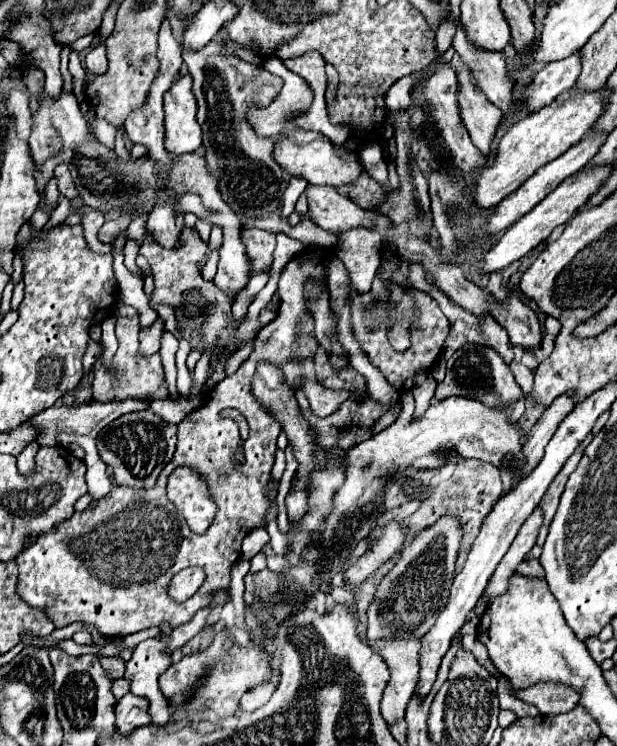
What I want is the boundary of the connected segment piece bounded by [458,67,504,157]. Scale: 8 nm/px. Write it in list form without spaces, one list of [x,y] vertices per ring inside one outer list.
[[[466,67],[460,69],[458,81],[460,81],[458,103],[460,103],[462,121],[472,137],[472,143],[482,151],[482,155],[490,157],[490,143],[492,143],[504,115],[476,89],[474,79],[470,77],[470,69],[466,69]]]

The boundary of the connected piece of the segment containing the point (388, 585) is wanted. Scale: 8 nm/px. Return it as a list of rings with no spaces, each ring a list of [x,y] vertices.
[[[440,517],[434,525],[422,529],[400,553],[396,565],[382,577],[376,587],[374,599],[368,605],[366,619],[368,631],[366,637],[374,639],[406,639],[408,635],[424,637],[432,623],[436,623],[436,615],[448,603],[448,591],[452,587],[452,579],[456,575],[456,559],[462,541],[460,519],[456,517]]]

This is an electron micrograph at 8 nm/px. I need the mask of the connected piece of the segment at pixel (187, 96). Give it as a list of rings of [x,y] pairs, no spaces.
[[[178,75],[164,93],[166,149],[172,155],[190,153],[200,147],[200,125],[196,123],[196,99],[192,95],[192,77]]]

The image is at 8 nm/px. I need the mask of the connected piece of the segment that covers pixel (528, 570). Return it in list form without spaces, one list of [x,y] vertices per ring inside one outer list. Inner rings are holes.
[[[530,559],[530,561],[522,561],[518,565],[518,573],[526,575],[526,577],[534,577],[534,579],[542,579],[544,581],[544,569],[540,567],[538,559]]]

